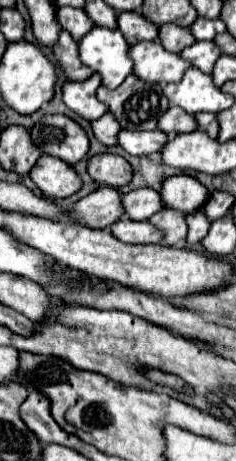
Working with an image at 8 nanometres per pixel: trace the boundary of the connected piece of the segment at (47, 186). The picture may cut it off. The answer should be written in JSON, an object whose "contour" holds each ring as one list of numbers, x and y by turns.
{"contour":[[44,154,30,172,32,182,50,198,66,198,76,194,82,188,82,180,76,170,64,160]]}

